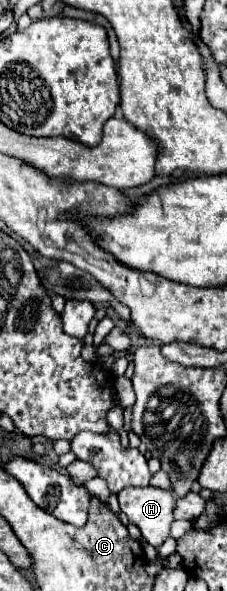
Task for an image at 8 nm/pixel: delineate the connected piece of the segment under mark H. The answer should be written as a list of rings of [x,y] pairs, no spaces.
[[[127,487],[117,493],[119,507],[155,549],[169,537],[175,495],[155,487]]]

